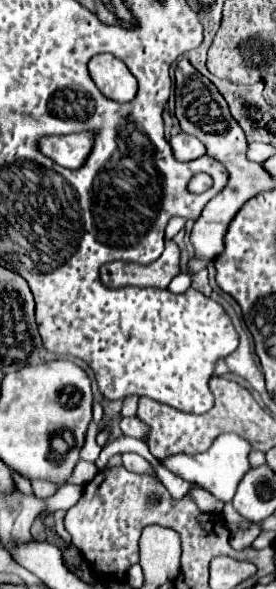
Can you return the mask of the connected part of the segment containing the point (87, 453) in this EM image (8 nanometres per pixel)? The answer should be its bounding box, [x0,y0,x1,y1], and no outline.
[81,422,101,462]

